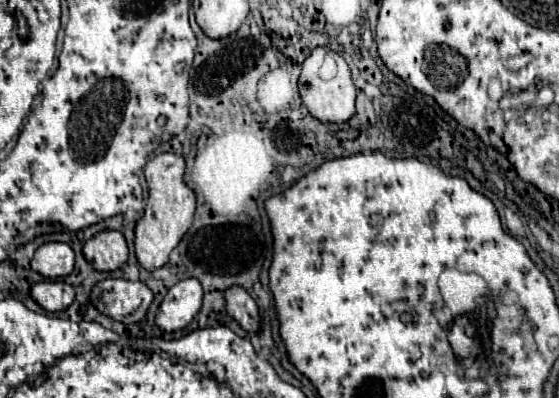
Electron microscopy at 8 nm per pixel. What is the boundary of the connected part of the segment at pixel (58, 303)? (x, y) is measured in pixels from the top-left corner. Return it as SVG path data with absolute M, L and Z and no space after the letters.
M45 280L31 288L31 296L41 308L49 312L59 312L71 306L71 302L75 300L75 290L71 284Z

